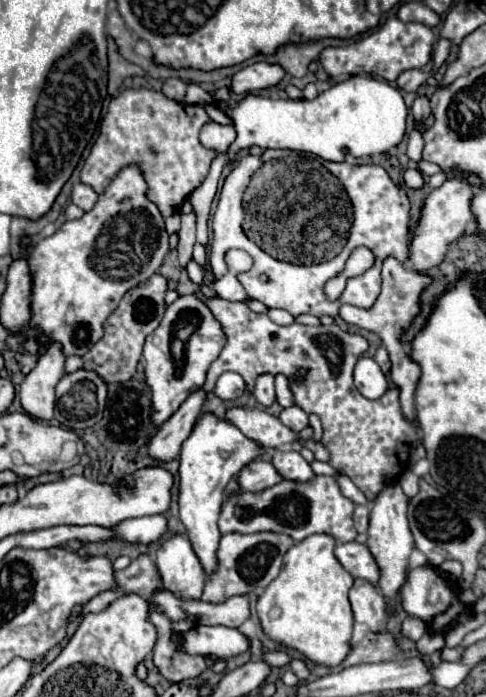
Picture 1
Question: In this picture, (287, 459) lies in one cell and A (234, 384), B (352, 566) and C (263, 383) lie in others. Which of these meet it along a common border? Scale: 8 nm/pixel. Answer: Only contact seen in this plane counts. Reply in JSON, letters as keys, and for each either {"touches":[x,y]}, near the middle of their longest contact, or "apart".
{"A":"apart","B":"apart","C":"apart"}

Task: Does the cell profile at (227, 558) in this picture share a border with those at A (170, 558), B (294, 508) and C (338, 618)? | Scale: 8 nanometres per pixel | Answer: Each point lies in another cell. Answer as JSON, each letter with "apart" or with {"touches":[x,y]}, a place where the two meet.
{"A":{"touches":[203,586]},"B":{"touches":[261,532]},"C":{"touches":[279,570]}}

